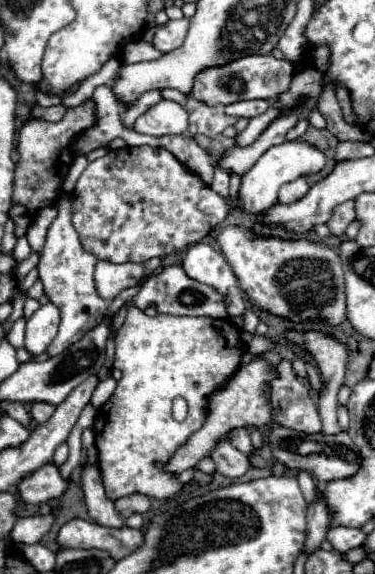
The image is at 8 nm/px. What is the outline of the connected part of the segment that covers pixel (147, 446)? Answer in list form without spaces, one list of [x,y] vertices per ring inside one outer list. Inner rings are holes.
[[[130,307],[130,309],[128,309],[126,321],[124,321],[124,325],[118,329],[118,333],[116,333],[116,359],[114,359],[114,367],[122,371],[122,379],[118,381],[118,387],[116,387],[116,391],[112,393],[112,397],[98,409],[96,423],[94,423],[96,447],[98,447],[98,457],[100,457],[98,469],[100,469],[100,473],[102,473],[102,481],[104,481],[104,487],[106,487],[106,493],[108,493],[110,499],[116,501],[118,497],[124,497],[124,495],[130,495],[130,493],[136,493],[136,491],[138,491],[138,493],[144,493],[144,495],[148,495],[148,497],[154,497],[154,499],[168,499],[168,497],[172,497],[176,491],[182,489],[182,485],[178,483],[176,475],[164,473],[164,471],[156,469],[156,463],[158,463],[158,461],[166,461],[166,459],[174,453],[174,449],[176,449],[178,445],[182,445],[182,443],[188,439],[190,433],[194,433],[194,431],[198,431],[198,429],[202,427],[202,423],[204,423],[204,419],[206,419],[208,395],[210,395],[214,389],[222,387],[222,385],[236,373],[238,363],[240,363],[240,355],[242,355],[242,341],[240,341],[240,337],[236,337],[236,335],[240,335],[240,331],[238,331],[230,321],[226,321],[226,319],[210,319],[210,317],[174,317],[174,315],[154,315],[154,317],[148,317],[144,311],[140,311],[140,309],[136,309],[136,307]],[[174,397],[184,397],[186,403],[188,403],[188,417],[186,417],[182,423],[178,423],[178,421],[172,419],[172,399],[174,399]]]

